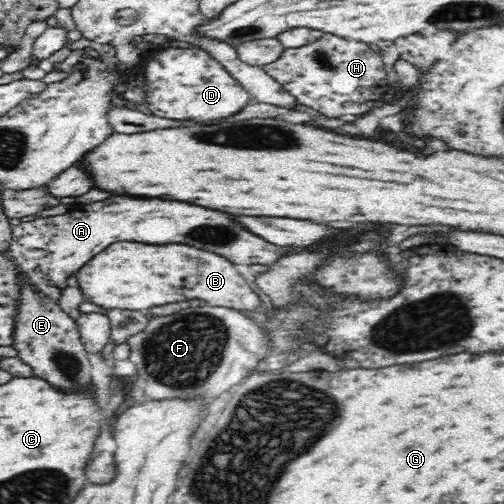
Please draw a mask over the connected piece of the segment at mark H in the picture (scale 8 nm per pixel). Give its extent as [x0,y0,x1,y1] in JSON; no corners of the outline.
[263,33,390,120]

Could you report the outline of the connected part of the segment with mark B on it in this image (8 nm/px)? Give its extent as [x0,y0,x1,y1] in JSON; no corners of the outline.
[78,242,260,311]

